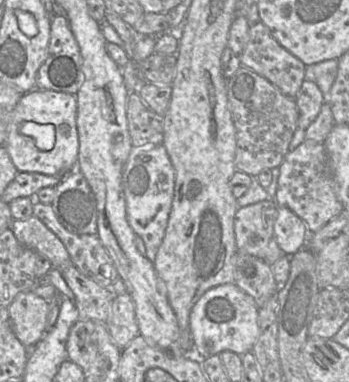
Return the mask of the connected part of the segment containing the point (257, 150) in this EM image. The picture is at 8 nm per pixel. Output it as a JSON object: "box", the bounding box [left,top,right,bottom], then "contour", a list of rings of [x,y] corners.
{"box":[227,66,299,177],"contour":[[[240,66],[233,76],[227,79],[227,95],[236,130],[236,169],[257,177],[265,169],[280,167],[290,151],[289,144],[298,128],[299,112],[295,98],[286,96],[266,78],[245,66]]]}

